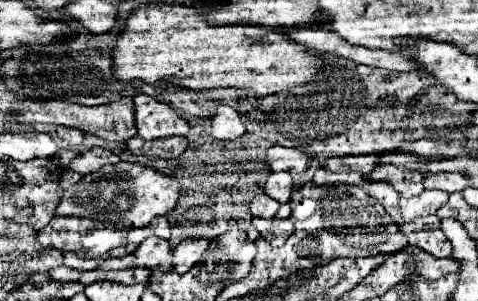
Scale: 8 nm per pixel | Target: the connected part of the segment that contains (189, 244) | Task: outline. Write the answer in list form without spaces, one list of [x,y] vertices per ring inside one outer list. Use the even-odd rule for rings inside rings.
[[[184,239],[176,249],[174,249],[174,271],[184,275],[190,271],[196,263],[200,263],[202,253],[208,249],[210,239]]]

